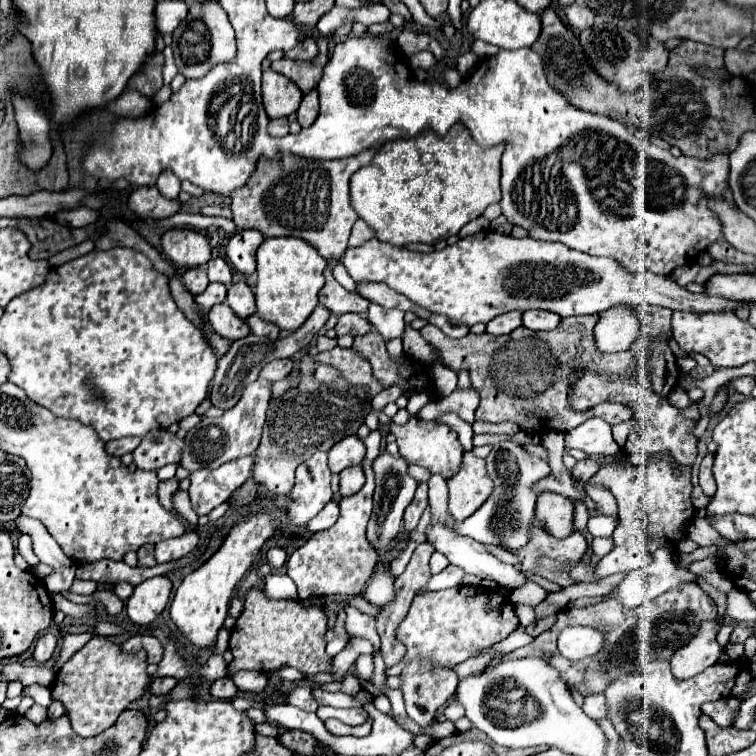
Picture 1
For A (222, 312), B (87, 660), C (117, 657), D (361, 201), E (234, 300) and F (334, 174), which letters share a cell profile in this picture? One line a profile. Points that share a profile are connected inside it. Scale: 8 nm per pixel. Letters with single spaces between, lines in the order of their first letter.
A
B C
D
E
F

